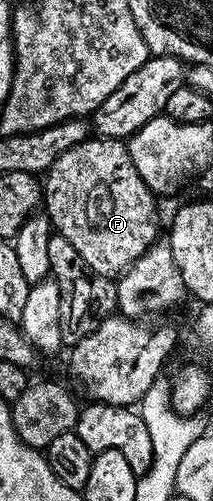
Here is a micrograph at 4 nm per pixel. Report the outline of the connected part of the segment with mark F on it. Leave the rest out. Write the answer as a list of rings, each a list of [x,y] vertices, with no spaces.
[[[88,138],[80,142],[77,146],[73,146],[69,150],[65,150],[65,154],[61,154],[61,158],[57,158],[53,162],[53,166],[48,168],[45,173],[45,187],[43,188],[43,200],[45,201],[45,214],[51,220],[52,229],[58,235],[63,236],[72,244],[73,250],[77,250],[77,254],[81,254],[83,259],[90,268],[97,274],[102,276],[110,276],[118,278],[122,276],[129,266],[133,266],[133,262],[137,262],[137,258],[141,258],[141,254],[145,254],[145,250],[149,250],[151,245],[160,239],[159,236],[159,212],[155,209],[157,197],[154,192],[149,190],[149,186],[140,178],[137,172],[137,166],[131,161],[131,155],[127,149],[126,143],[121,140],[104,140],[102,138]]]

